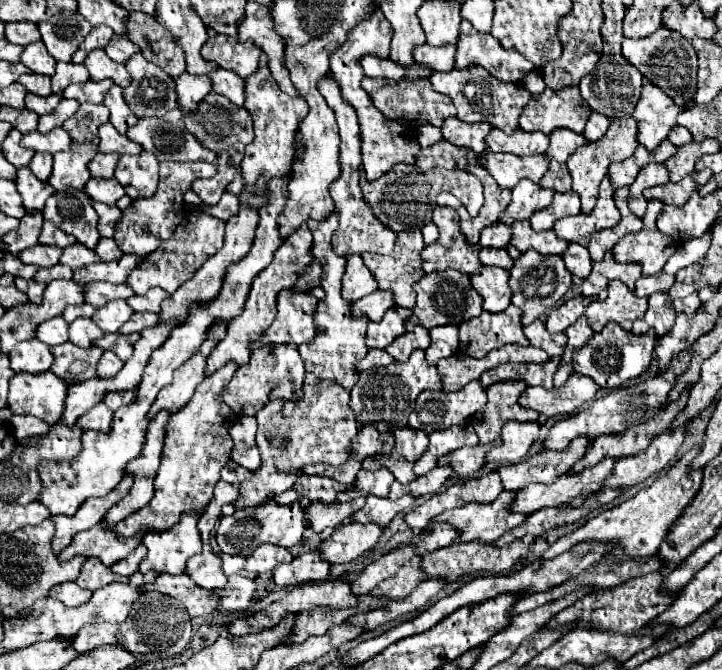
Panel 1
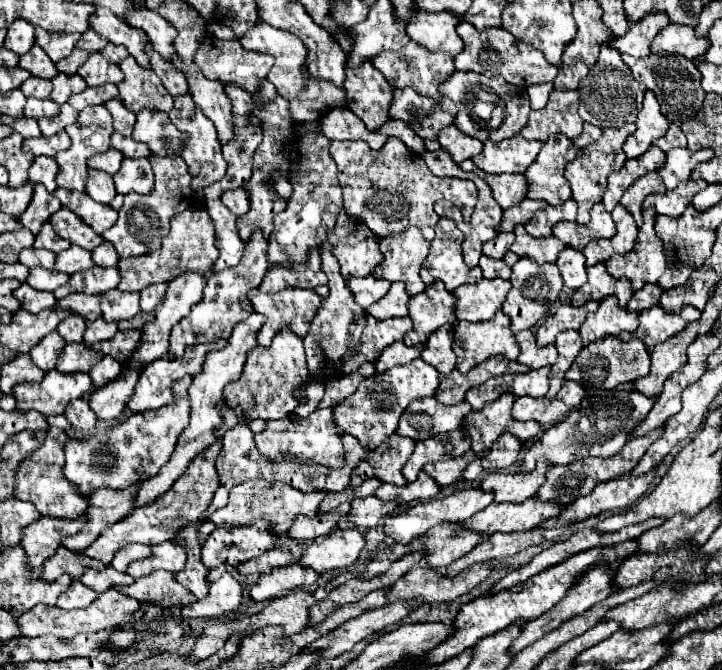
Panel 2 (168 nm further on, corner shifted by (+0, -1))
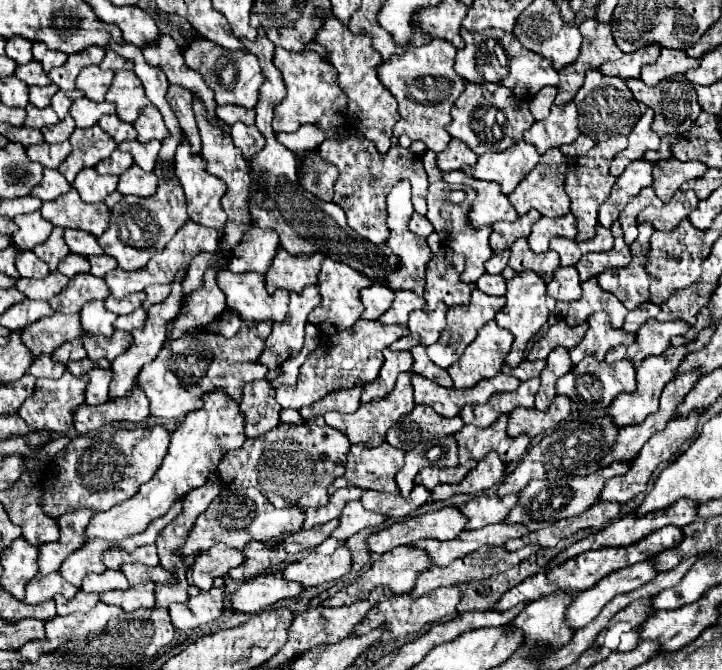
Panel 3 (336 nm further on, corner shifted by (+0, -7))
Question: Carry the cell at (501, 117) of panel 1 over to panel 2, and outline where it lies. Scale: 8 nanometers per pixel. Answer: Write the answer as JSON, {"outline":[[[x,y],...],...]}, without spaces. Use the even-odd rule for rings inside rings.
{"outline":[[[455,72],[451,74],[451,78],[447,78],[445,82],[439,84],[439,92],[447,98],[451,98],[457,106],[457,116],[455,116],[455,126],[467,134],[467,136],[475,136],[481,142],[485,140],[493,140],[493,142],[501,142],[505,138],[517,136],[519,130],[527,124],[529,118],[529,96],[523,88],[519,86],[511,86],[509,82],[505,82],[499,76],[487,78],[485,74],[477,74],[477,72]],[[483,108],[487,108],[487,118],[483,118]],[[501,110],[501,112],[499,112]],[[501,114],[501,116],[499,116]],[[493,118],[499,118],[499,126],[493,128]]]}

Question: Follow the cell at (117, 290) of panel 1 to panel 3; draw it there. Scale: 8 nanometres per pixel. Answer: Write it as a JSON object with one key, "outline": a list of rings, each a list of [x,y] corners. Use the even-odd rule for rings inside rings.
{"outline":[[[53,314],[51,318],[37,320],[35,324],[23,328],[21,342],[31,350],[35,358],[43,354],[53,354],[55,348],[59,348],[63,342],[69,342],[73,338],[79,338],[81,322],[77,316],[67,314]]]}

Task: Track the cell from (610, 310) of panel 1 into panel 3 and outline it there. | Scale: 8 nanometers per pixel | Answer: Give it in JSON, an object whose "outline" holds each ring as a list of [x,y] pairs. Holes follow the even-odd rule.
{"outline":[[[595,312],[587,318],[589,330],[585,338],[569,350],[573,366],[577,366],[585,356],[595,356],[597,360],[605,358],[605,352],[613,346],[631,346],[635,342],[635,334],[627,334],[623,330],[613,330],[605,312]]]}

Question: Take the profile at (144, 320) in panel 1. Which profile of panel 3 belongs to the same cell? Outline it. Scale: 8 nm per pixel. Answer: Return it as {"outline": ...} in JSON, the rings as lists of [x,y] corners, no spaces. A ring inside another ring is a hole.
{"outline":[[[137,308],[135,312],[117,318],[117,320],[115,320],[115,330],[131,332],[131,330],[135,330],[135,328],[141,328],[141,326],[145,324],[145,318],[147,318],[147,312],[145,312],[143,308]]]}

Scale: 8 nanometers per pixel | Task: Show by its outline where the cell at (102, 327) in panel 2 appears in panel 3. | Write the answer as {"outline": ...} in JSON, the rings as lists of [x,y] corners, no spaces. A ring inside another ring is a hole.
{"outline":[[[93,300],[87,302],[81,312],[79,312],[81,324],[83,328],[87,328],[87,332],[91,334],[103,334],[103,336],[111,336],[115,332],[113,322],[117,320],[117,316],[113,312],[107,312],[103,300]]]}

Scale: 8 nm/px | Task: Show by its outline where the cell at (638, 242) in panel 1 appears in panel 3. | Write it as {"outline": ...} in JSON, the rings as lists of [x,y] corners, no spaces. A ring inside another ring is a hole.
{"outline":[[[645,222],[639,224],[639,236],[631,244],[631,254],[633,254],[631,264],[625,268],[603,272],[597,276],[597,284],[603,290],[615,294],[627,310],[635,310],[639,304],[649,300],[649,284],[651,282],[643,268],[643,262],[645,262],[643,258],[649,250],[651,234],[653,234],[653,228],[649,224],[645,224]]]}

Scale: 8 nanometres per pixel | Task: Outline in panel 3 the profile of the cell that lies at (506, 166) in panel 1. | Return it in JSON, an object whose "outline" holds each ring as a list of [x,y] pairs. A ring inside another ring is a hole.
{"outline":[[[461,170],[443,174],[443,180],[447,184],[465,184],[471,186],[477,192],[477,198],[471,204],[471,210],[467,214],[467,222],[471,228],[481,228],[481,226],[491,226],[497,220],[517,220],[517,212],[511,210],[511,204],[507,196],[499,192],[497,184],[487,184],[483,180],[471,180],[471,176],[463,174]]]}

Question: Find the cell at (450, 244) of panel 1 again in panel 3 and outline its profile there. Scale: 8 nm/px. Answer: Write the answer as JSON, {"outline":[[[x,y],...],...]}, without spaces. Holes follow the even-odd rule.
{"outline":[[[431,258],[429,270],[427,270],[427,284],[425,284],[425,310],[435,310],[439,302],[447,306],[461,306],[469,304],[471,290],[475,284],[463,284],[459,280],[459,270],[455,264],[449,262],[449,258]]]}

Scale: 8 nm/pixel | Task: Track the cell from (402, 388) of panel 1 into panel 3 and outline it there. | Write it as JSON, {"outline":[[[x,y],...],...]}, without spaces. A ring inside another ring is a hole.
{"outline":[[[411,372],[399,376],[395,390],[391,392],[391,396],[387,396],[387,400],[373,400],[371,404],[363,404],[355,414],[339,414],[339,412],[327,412],[323,414],[327,426],[343,432],[351,444],[379,444],[385,442],[385,434],[387,430],[405,414],[409,414],[415,408],[413,402],[413,388],[411,388]]]}

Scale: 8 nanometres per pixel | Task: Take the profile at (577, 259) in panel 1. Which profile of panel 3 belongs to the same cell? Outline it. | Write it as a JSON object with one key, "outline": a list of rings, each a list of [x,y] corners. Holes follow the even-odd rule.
{"outline":[[[559,266],[555,270],[553,280],[547,284],[547,294],[551,298],[555,298],[555,300],[561,300],[561,302],[579,300],[579,296],[581,296],[581,282],[579,282],[579,276],[575,272],[575,266],[571,266],[571,268]]]}

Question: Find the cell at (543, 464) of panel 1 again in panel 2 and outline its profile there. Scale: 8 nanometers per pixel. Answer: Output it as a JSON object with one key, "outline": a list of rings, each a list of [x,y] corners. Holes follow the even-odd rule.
{"outline":[[[539,458],[537,468],[527,474],[487,472],[481,480],[481,488],[495,492],[495,502],[523,502],[531,498],[539,490],[539,486],[543,486],[549,468],[551,464],[545,458]]]}

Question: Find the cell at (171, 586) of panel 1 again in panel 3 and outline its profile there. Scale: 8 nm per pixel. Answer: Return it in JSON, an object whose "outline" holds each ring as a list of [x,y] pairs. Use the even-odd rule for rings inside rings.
{"outline":[[[147,582],[147,584],[127,588],[127,590],[109,590],[109,592],[101,594],[101,602],[119,606],[125,612],[133,612],[139,608],[151,608],[151,604],[155,602],[153,588],[155,588],[155,584]]]}

